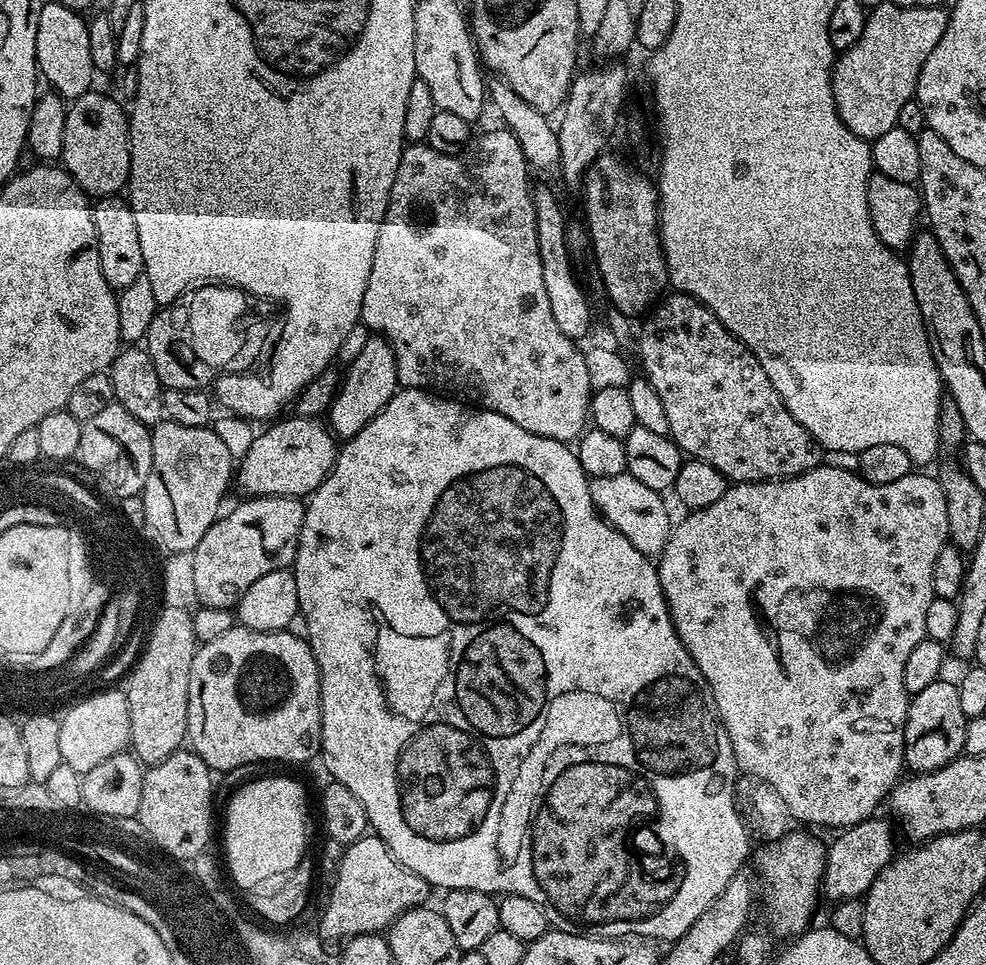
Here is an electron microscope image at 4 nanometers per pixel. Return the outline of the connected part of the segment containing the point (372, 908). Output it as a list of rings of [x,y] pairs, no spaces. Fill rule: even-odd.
[[[375,834],[359,836],[339,855],[344,859],[340,880],[331,885],[332,898],[320,916],[318,927],[318,932],[325,941],[347,942],[362,934],[383,933],[391,928],[406,910],[429,903],[429,884],[418,874],[403,868],[379,836]]]

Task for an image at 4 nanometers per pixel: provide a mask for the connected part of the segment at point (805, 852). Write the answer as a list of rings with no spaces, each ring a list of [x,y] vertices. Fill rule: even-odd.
[[[788,830],[780,840],[761,843],[759,845],[761,848],[757,852],[755,849],[754,852],[758,900],[760,904],[764,903],[764,920],[768,923],[767,931],[773,937],[795,938],[808,931],[813,923],[812,915],[816,912],[816,899],[821,899],[822,896],[828,849],[825,841],[822,842],[818,837],[808,833],[811,831],[802,831],[806,832]]]

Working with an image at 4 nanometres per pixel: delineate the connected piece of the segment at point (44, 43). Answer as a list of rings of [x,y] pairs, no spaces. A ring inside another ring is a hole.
[[[45,2],[38,14],[38,30],[34,38],[36,67],[51,91],[63,96],[65,101],[77,100],[92,87],[94,69],[90,58],[88,20],[77,9],[67,8],[59,2]]]

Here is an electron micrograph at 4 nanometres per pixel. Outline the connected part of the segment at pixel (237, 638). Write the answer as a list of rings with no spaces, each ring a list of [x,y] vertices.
[[[243,626],[231,628],[222,638],[205,640],[197,647],[196,657],[190,666],[190,690],[188,691],[188,735],[191,751],[197,752],[213,773],[228,772],[255,760],[281,760],[282,763],[304,764],[312,755],[321,751],[320,746],[320,671],[307,639],[283,632],[259,632]]]

